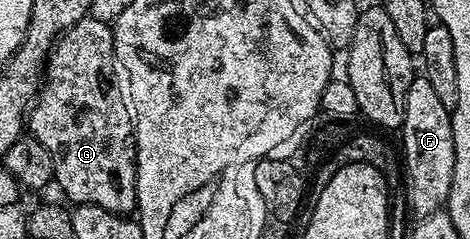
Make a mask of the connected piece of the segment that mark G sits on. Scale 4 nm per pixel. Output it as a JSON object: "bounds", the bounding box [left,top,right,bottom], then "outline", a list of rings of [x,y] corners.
{"bounds":[25,18,136,214],"outline":[[[88,18],[77,22],[69,31],[63,33],[55,41],[55,47],[51,49],[51,55],[47,57],[41,87],[29,109],[25,124],[30,135],[34,136],[37,142],[41,142],[45,150],[49,150],[52,160],[55,162],[54,183],[59,183],[59,188],[72,200],[72,205],[92,204],[106,212],[117,212],[120,214],[131,214],[136,211],[135,202],[135,122],[131,111],[131,98],[127,94],[127,86],[123,74],[123,68],[117,62],[117,54],[113,46],[112,25],[103,20]]]}

